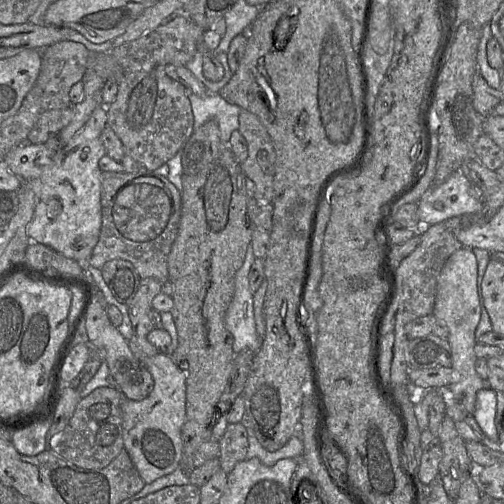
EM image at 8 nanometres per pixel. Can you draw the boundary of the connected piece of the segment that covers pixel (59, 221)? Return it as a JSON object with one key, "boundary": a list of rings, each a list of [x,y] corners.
{"boundary":[[[107,108],[94,109],[85,126],[72,138],[63,150],[63,158],[55,165],[38,165],[36,158],[44,150],[44,144],[24,143],[11,150],[4,158],[9,171],[23,182],[30,184],[35,193],[34,216],[27,226],[31,242],[43,244],[64,257],[87,264],[99,240],[101,211],[100,159],[106,155],[101,133],[107,126]]]}

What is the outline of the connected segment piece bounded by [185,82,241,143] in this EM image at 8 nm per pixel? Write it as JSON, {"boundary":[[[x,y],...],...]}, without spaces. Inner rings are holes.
{"boundary":[[[223,83],[219,88],[209,88],[204,85],[208,94],[199,97],[185,88],[185,93],[190,101],[193,113],[193,128],[198,129],[208,120],[215,120],[218,124],[222,143],[228,143],[231,133],[238,129],[239,114],[241,108],[225,101],[218,92],[226,85]]]}

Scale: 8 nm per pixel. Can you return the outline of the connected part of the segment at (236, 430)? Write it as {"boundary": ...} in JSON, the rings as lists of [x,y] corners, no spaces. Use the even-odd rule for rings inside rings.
{"boundary":[[[242,423],[228,424],[219,441],[220,468],[229,474],[235,465],[246,460],[248,450],[247,430]]]}

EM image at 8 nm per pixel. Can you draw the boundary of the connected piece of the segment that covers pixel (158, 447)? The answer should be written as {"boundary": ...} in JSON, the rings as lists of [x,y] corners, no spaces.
{"boundary":[[[162,352],[141,360],[154,380],[150,394],[143,400],[133,401],[122,395],[122,428],[124,449],[127,451],[133,465],[146,484],[172,473],[180,465],[183,440],[182,426],[186,416],[186,373],[181,370],[173,357]]]}

